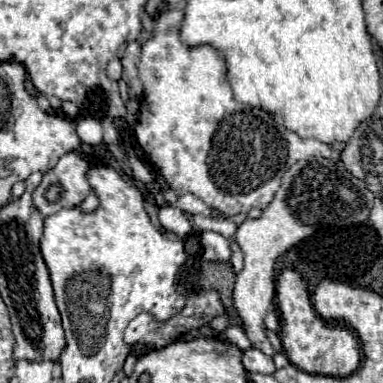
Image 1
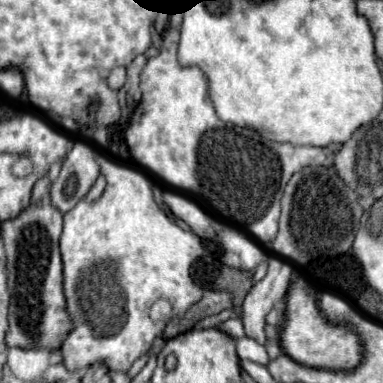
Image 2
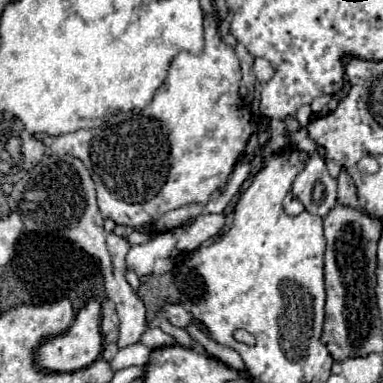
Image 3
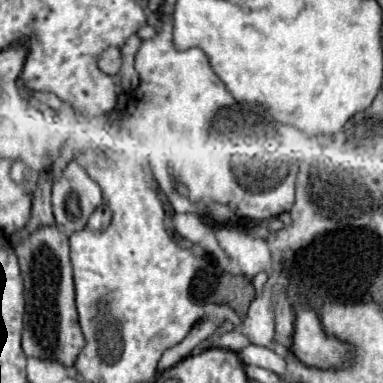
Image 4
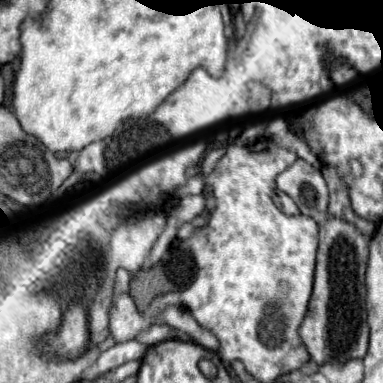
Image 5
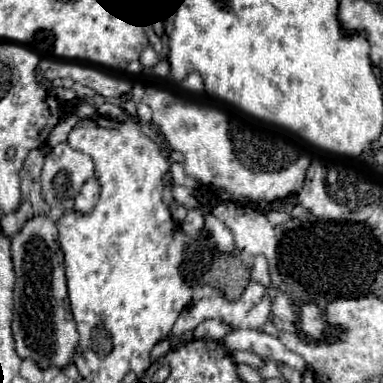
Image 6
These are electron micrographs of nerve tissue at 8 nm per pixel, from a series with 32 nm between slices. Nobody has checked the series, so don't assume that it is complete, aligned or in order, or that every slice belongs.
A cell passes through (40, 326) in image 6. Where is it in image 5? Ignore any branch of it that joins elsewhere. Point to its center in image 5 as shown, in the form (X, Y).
(336, 329)

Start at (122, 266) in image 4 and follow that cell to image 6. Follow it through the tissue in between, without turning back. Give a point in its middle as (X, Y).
(123, 270)

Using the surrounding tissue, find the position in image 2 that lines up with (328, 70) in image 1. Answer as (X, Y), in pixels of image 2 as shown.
(330, 87)

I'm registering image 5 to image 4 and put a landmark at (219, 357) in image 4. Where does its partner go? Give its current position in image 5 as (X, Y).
(161, 349)

